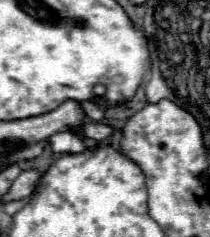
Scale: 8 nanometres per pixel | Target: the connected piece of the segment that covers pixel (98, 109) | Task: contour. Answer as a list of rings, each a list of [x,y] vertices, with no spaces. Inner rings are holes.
[[[84,102],[82,104],[82,110],[86,114],[88,120],[94,120],[94,122],[100,122],[104,118],[104,106],[96,104],[96,102]]]

